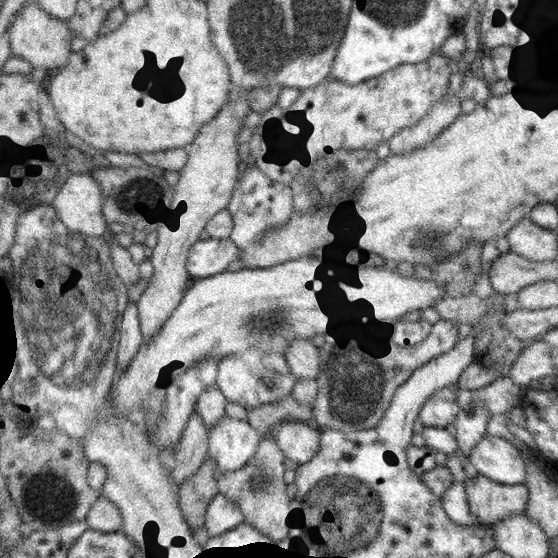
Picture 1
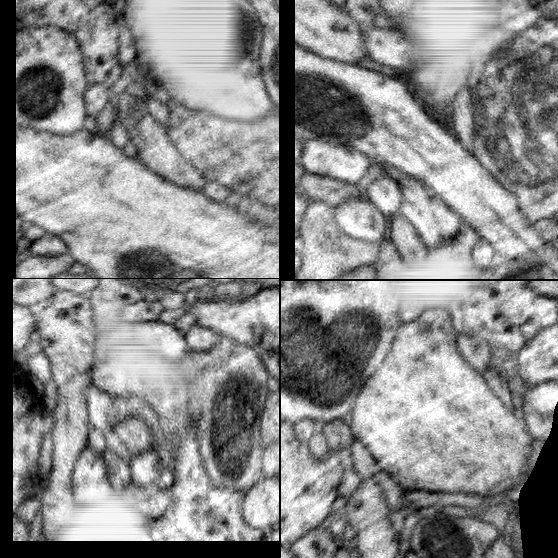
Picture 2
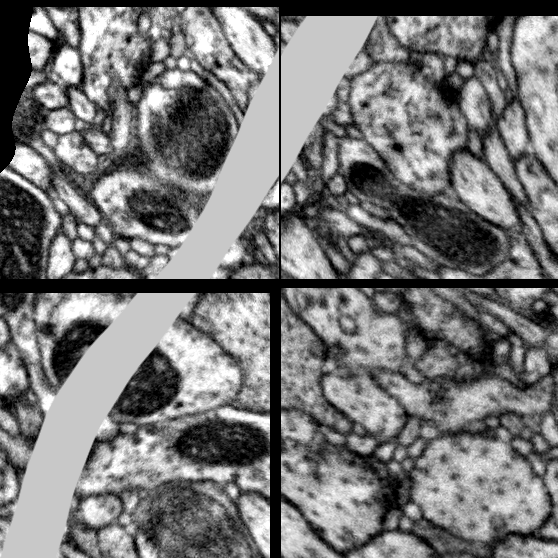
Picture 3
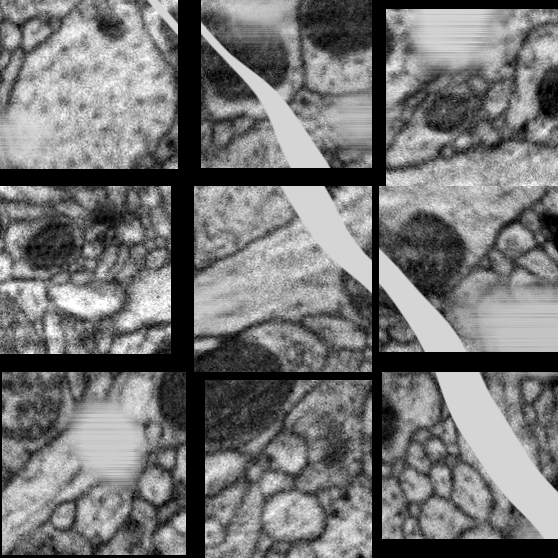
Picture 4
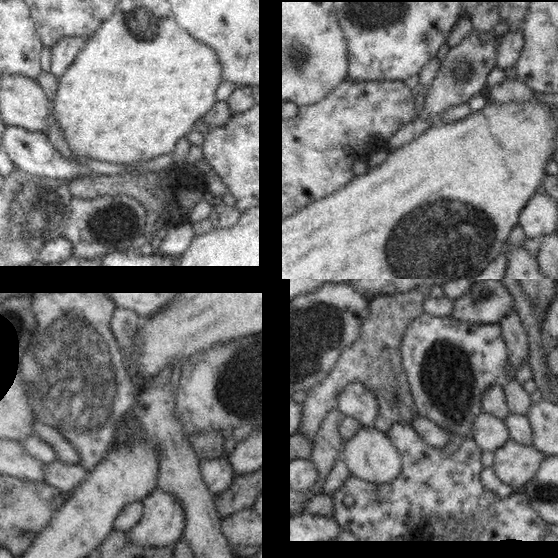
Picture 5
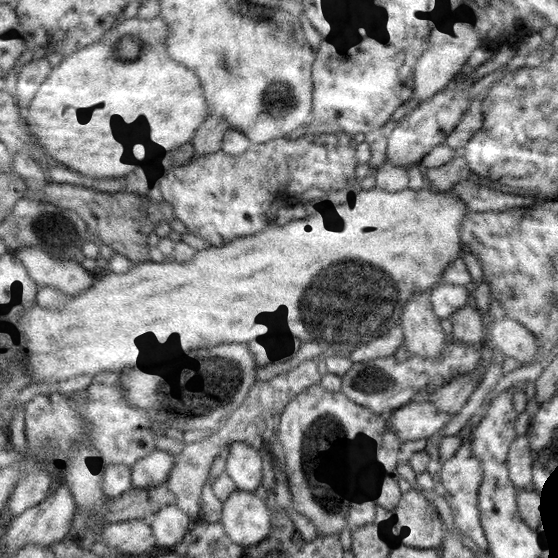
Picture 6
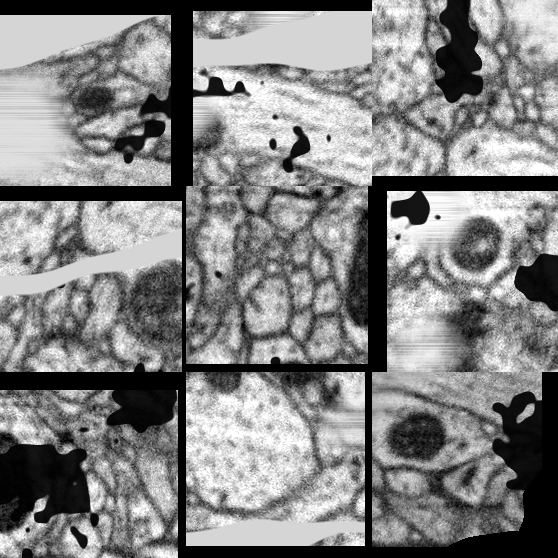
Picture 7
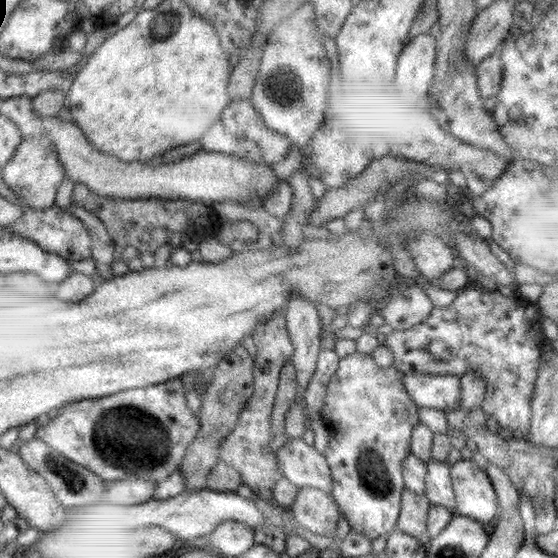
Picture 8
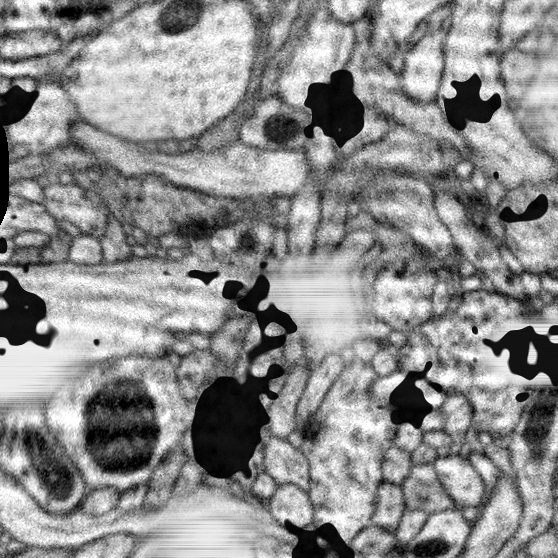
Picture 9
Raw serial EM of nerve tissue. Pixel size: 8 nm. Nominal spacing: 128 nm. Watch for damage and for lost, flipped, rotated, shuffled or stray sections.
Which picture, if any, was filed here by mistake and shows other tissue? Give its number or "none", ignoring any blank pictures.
3

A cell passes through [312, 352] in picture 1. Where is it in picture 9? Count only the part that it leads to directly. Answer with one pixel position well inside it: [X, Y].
[284, 463]

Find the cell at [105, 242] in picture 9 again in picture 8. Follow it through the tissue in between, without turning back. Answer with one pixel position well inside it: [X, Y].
[103, 246]

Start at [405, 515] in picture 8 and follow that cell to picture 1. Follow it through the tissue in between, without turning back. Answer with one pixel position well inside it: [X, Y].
[491, 501]

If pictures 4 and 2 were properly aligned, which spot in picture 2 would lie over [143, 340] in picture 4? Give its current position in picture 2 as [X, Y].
[372, 85]

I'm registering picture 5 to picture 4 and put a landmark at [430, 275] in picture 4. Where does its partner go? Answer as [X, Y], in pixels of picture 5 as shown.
[461, 263]

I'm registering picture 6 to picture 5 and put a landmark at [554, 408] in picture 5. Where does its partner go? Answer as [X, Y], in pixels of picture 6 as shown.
[418, 502]

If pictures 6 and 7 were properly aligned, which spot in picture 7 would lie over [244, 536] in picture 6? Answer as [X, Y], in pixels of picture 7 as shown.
[84, 557]

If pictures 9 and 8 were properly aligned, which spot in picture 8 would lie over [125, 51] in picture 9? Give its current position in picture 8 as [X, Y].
[130, 60]

